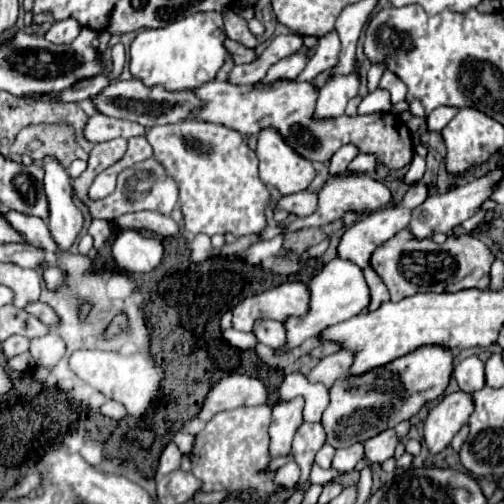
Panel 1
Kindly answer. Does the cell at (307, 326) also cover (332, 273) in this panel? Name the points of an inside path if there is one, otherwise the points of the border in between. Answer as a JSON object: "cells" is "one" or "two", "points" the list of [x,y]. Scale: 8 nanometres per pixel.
{"cells":"one","points":[[332,301]]}

